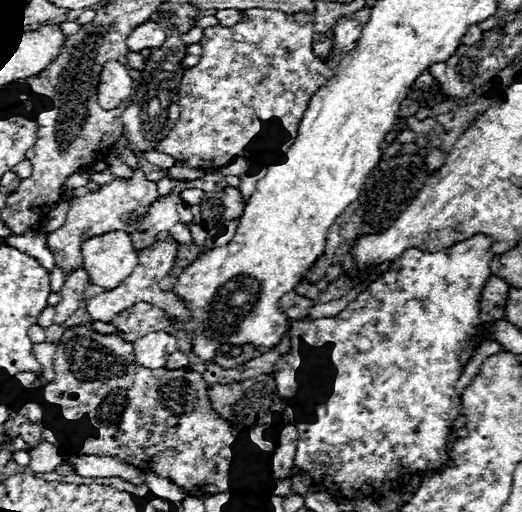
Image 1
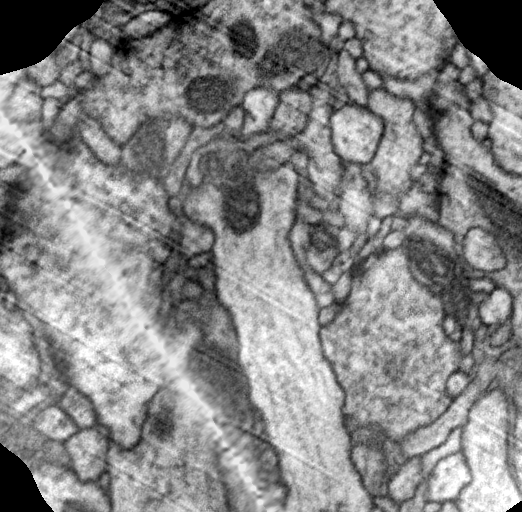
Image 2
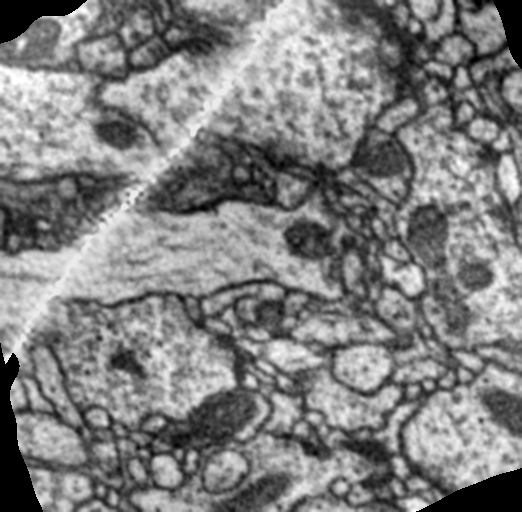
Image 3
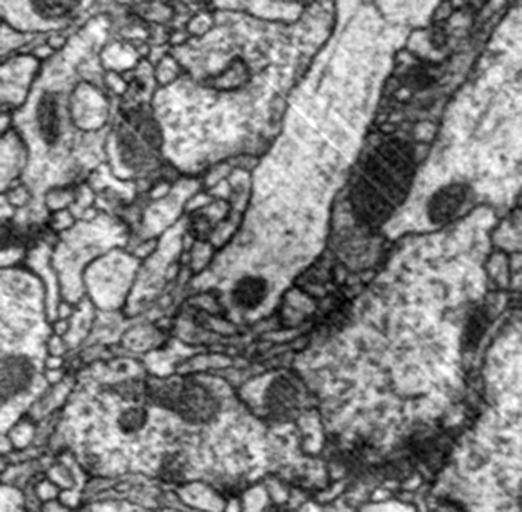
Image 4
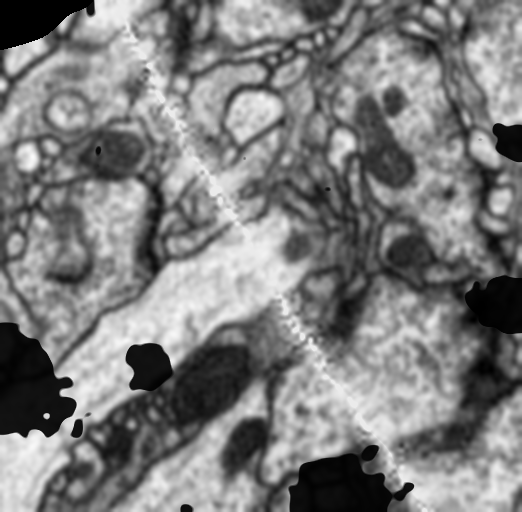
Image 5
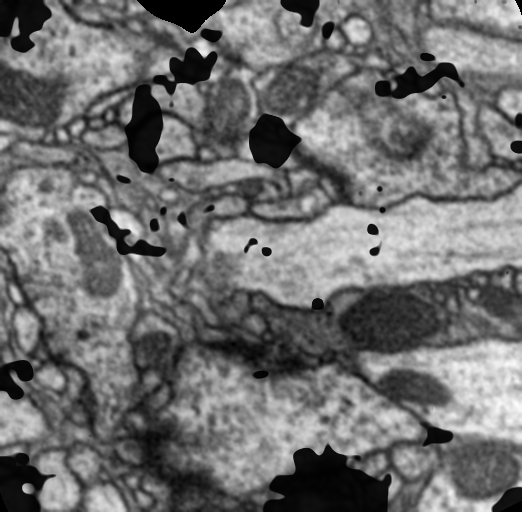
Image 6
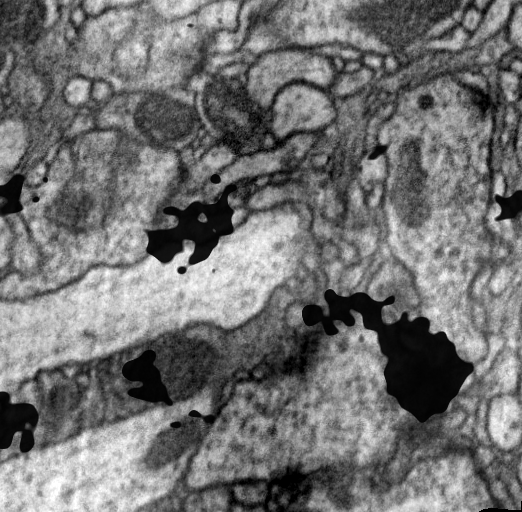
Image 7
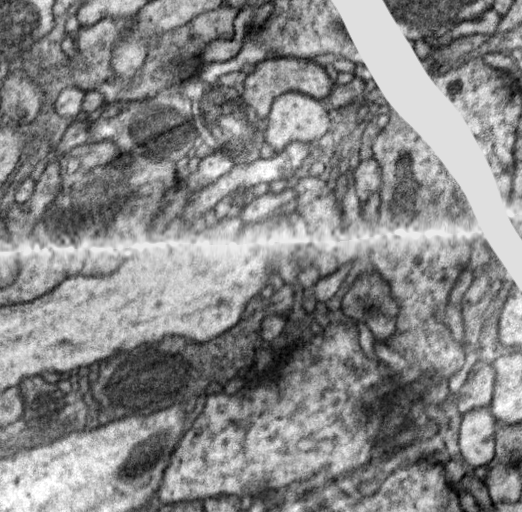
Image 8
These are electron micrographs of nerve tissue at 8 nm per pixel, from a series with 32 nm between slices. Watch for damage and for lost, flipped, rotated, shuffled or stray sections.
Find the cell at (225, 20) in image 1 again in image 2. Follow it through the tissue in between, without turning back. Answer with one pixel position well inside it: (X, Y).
(457, 383)

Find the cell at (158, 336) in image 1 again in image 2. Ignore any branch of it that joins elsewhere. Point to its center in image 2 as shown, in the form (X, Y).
(259, 105)

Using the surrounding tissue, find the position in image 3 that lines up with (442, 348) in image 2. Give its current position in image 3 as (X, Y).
(135, 411)

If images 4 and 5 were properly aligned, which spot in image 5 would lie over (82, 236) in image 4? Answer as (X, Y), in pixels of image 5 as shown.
(203, 96)

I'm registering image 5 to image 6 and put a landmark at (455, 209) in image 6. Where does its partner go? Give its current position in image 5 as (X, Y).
(84, 351)

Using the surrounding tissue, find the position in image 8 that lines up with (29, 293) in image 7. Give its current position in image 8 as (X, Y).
(5, 303)

